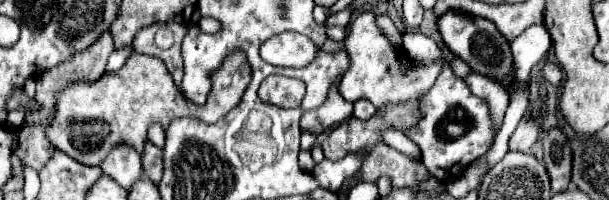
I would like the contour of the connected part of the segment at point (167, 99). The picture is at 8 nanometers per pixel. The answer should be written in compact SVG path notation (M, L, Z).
M133 52L113 74L105 72L99 80L93 82L77 80L67 84L67 88L59 92L55 114L49 124L43 126L43 130L51 144L55 144L61 152L69 154L81 164L97 166L119 142L129 144L141 152L147 140L149 124L161 122L163 128L167 128L169 122L179 116L199 116L207 124L213 122L203 116L203 106L189 104L181 98L181 92L167 72L163 60Z

